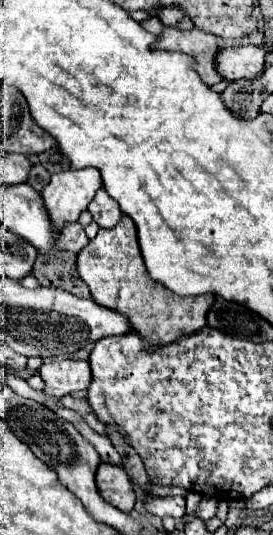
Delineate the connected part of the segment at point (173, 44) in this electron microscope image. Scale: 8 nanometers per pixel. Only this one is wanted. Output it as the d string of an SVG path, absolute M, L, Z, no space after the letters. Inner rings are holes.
M165 26L157 42L153 44L153 48L183 52L195 60L195 70L199 72L201 80L207 86L221 82L221 76L215 70L215 54L219 52L219 44L213 34L203 32L199 28L179 30L179 28Z

